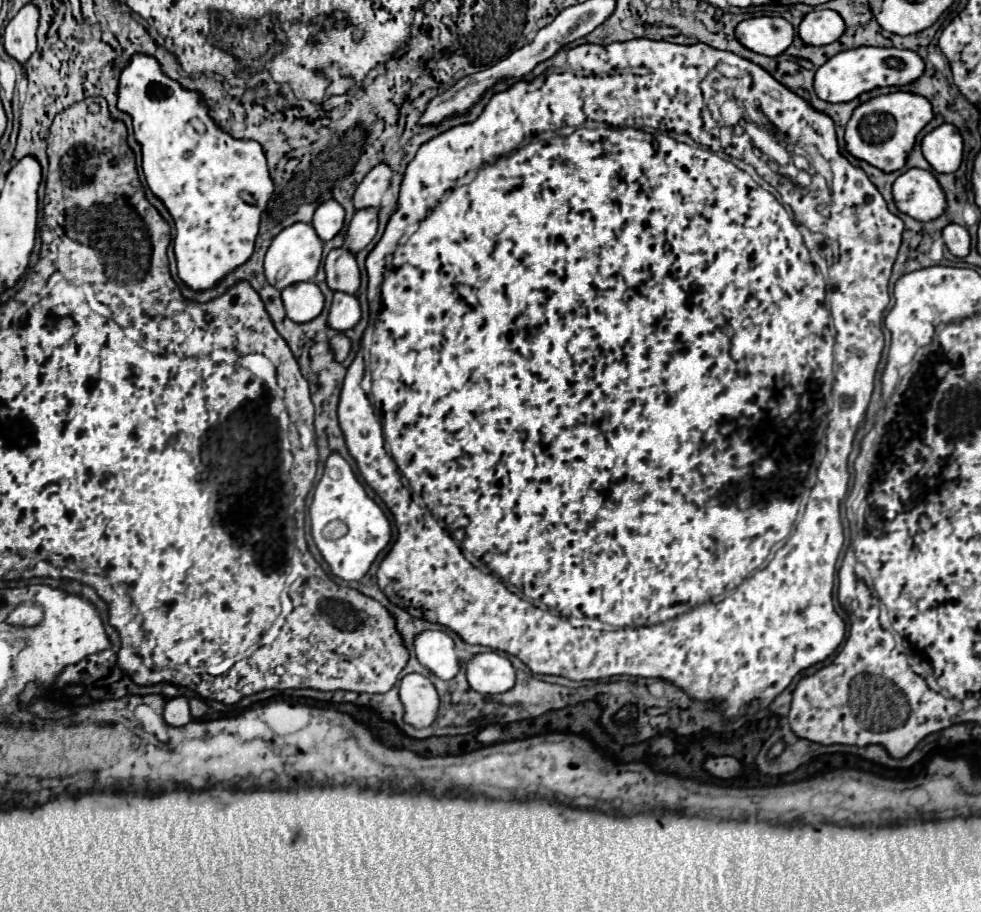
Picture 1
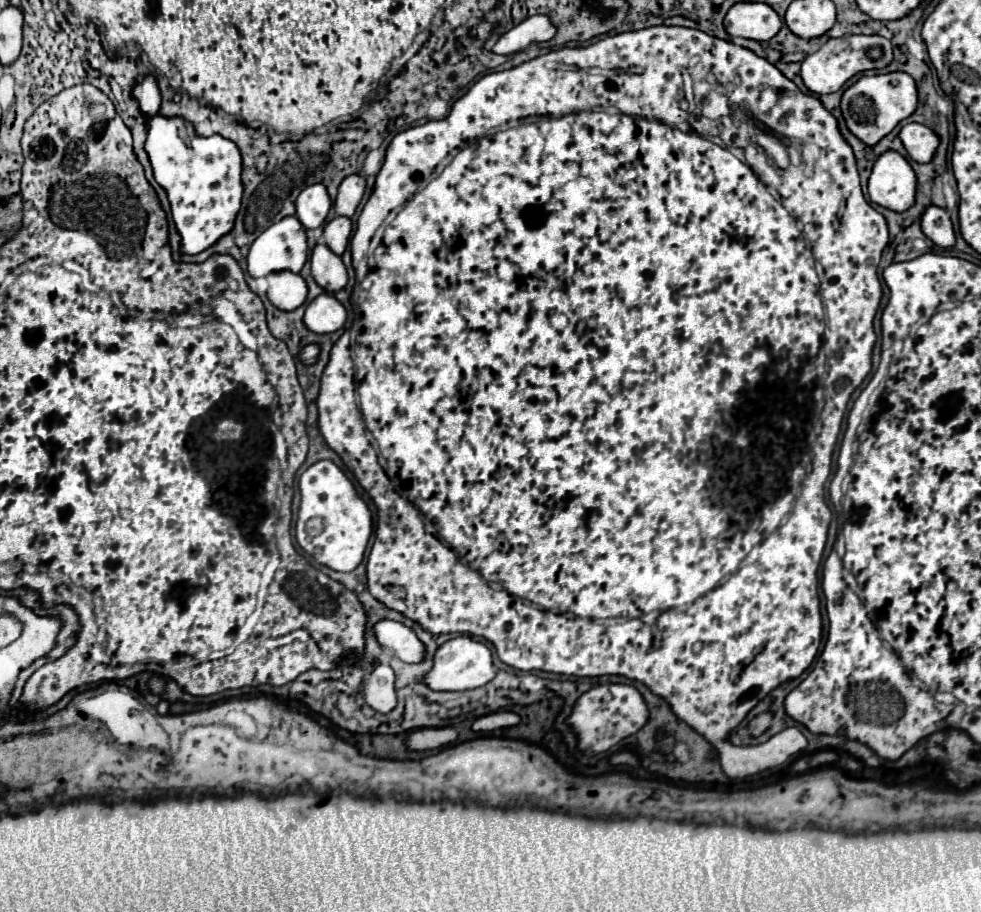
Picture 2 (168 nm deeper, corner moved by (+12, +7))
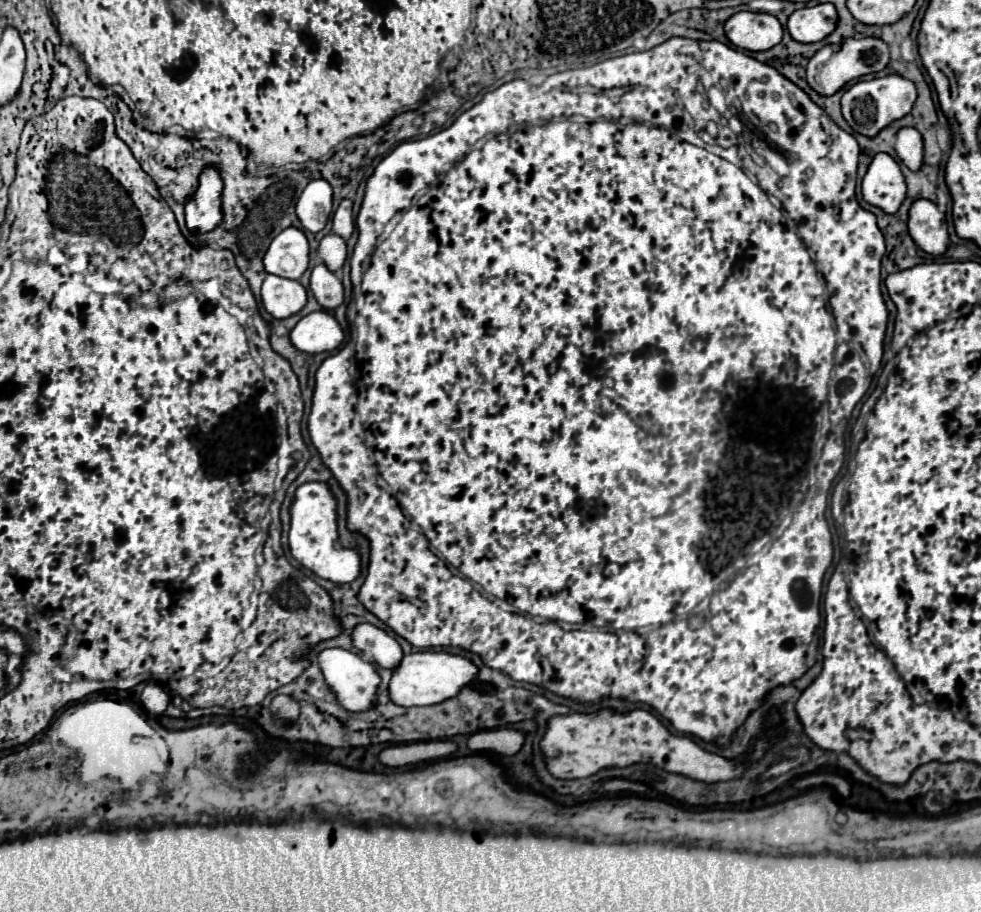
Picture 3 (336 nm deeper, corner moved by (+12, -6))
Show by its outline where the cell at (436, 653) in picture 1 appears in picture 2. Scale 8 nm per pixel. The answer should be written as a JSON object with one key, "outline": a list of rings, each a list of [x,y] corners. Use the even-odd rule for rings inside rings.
{"outline":[[[380,620],[372,626],[376,640],[382,648],[390,650],[402,662],[420,662],[426,654],[426,646],[404,624],[394,620]]]}

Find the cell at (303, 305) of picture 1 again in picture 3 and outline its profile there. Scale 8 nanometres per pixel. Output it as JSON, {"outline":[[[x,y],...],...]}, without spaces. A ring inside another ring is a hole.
{"outline":[[[266,275],[262,283],[262,305],[274,319],[288,319],[306,305],[306,289],[298,281]]]}

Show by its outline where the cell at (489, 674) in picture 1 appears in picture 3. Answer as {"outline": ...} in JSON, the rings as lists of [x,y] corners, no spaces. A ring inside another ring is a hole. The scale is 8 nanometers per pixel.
{"outline":[[[418,651],[412,655],[404,655],[402,663],[392,675],[390,681],[390,699],[402,707],[422,707],[422,705],[436,705],[456,697],[472,679],[476,679],[478,667],[466,659],[464,655],[454,655],[446,651]]]}

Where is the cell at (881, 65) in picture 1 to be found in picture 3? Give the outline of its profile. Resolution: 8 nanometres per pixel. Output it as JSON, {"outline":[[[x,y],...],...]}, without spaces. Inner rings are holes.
{"outline":[[[866,37],[866,39],[846,39],[836,45],[824,45],[806,67],[808,85],[822,97],[830,97],[838,93],[848,81],[858,79],[868,73],[878,73],[888,65],[888,45],[882,39]]]}

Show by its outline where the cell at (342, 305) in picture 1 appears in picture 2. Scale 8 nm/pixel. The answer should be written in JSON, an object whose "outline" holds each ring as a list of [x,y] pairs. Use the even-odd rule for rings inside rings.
{"outline":[[[332,294],[316,296],[304,312],[304,324],[314,334],[332,334],[346,322],[344,306]]]}

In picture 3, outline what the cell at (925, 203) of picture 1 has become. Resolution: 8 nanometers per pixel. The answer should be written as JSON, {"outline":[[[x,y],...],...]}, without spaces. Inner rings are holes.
{"outline":[[[878,153],[872,159],[862,179],[862,197],[866,203],[882,209],[888,215],[898,213],[906,199],[906,181],[898,163],[890,155]]]}

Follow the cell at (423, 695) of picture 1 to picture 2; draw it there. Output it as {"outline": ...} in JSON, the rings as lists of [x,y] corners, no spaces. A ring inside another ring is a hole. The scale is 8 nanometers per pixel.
{"outline":[[[376,664],[374,670],[362,680],[360,694],[368,706],[386,714],[396,706],[394,692],[394,670],[386,664]]]}

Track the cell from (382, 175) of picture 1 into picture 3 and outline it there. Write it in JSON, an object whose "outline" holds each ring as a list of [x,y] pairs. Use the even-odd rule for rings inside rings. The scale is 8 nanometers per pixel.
{"outline":[[[342,199],[342,203],[338,205],[334,219],[332,219],[332,231],[336,235],[340,235],[342,239],[348,239],[354,231],[354,215],[352,215],[352,201],[350,199]]]}

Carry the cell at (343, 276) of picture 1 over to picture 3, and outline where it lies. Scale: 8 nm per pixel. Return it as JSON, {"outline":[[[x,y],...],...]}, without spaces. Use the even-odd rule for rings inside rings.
{"outline":[[[316,265],[312,269],[312,277],[310,277],[310,289],[316,297],[316,301],[332,311],[338,305],[342,305],[344,301],[344,289],[342,289],[342,281],[326,267],[326,265]]]}

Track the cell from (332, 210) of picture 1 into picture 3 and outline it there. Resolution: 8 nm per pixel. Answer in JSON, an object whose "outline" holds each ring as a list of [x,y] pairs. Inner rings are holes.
{"outline":[[[310,181],[296,203],[296,215],[302,227],[310,233],[318,233],[326,227],[332,213],[332,187],[328,181]]]}

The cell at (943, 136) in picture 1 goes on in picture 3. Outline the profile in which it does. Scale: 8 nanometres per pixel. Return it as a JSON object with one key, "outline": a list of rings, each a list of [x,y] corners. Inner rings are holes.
{"outline":[[[904,127],[896,135],[896,155],[900,161],[910,169],[918,171],[922,167],[924,159],[924,145],[922,145],[922,135],[914,127]]]}

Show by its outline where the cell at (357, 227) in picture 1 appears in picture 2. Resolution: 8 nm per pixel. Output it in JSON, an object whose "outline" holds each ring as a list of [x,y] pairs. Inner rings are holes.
{"outline":[[[336,216],[334,220],[330,220],[330,222],[324,226],[322,238],[324,238],[326,246],[328,246],[334,254],[342,256],[342,252],[346,250],[348,242],[350,242],[350,234],[352,234],[352,222],[350,222],[348,218],[344,218],[344,216]]]}

